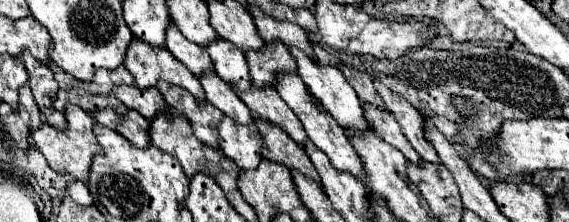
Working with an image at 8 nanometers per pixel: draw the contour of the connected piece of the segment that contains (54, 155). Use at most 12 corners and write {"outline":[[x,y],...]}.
{"outline":[[65,108],[67,132],[31,132],[35,148],[63,176],[87,184],[99,144],[95,120]]}

